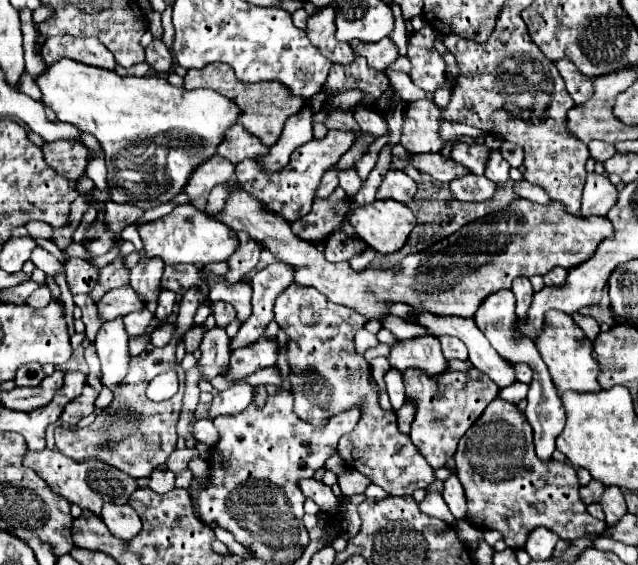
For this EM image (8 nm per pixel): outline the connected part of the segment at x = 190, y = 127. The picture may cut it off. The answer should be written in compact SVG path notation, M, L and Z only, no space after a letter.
M68 58L48 66L36 82L44 94L42 104L50 108L60 122L76 124L82 132L96 136L104 152L106 140L184 134L182 138L188 138L188 156L196 156L198 166L216 152L226 130L232 128L240 116L240 108L218 92L176 88L160 76L118 76L116 72L78 64Z

